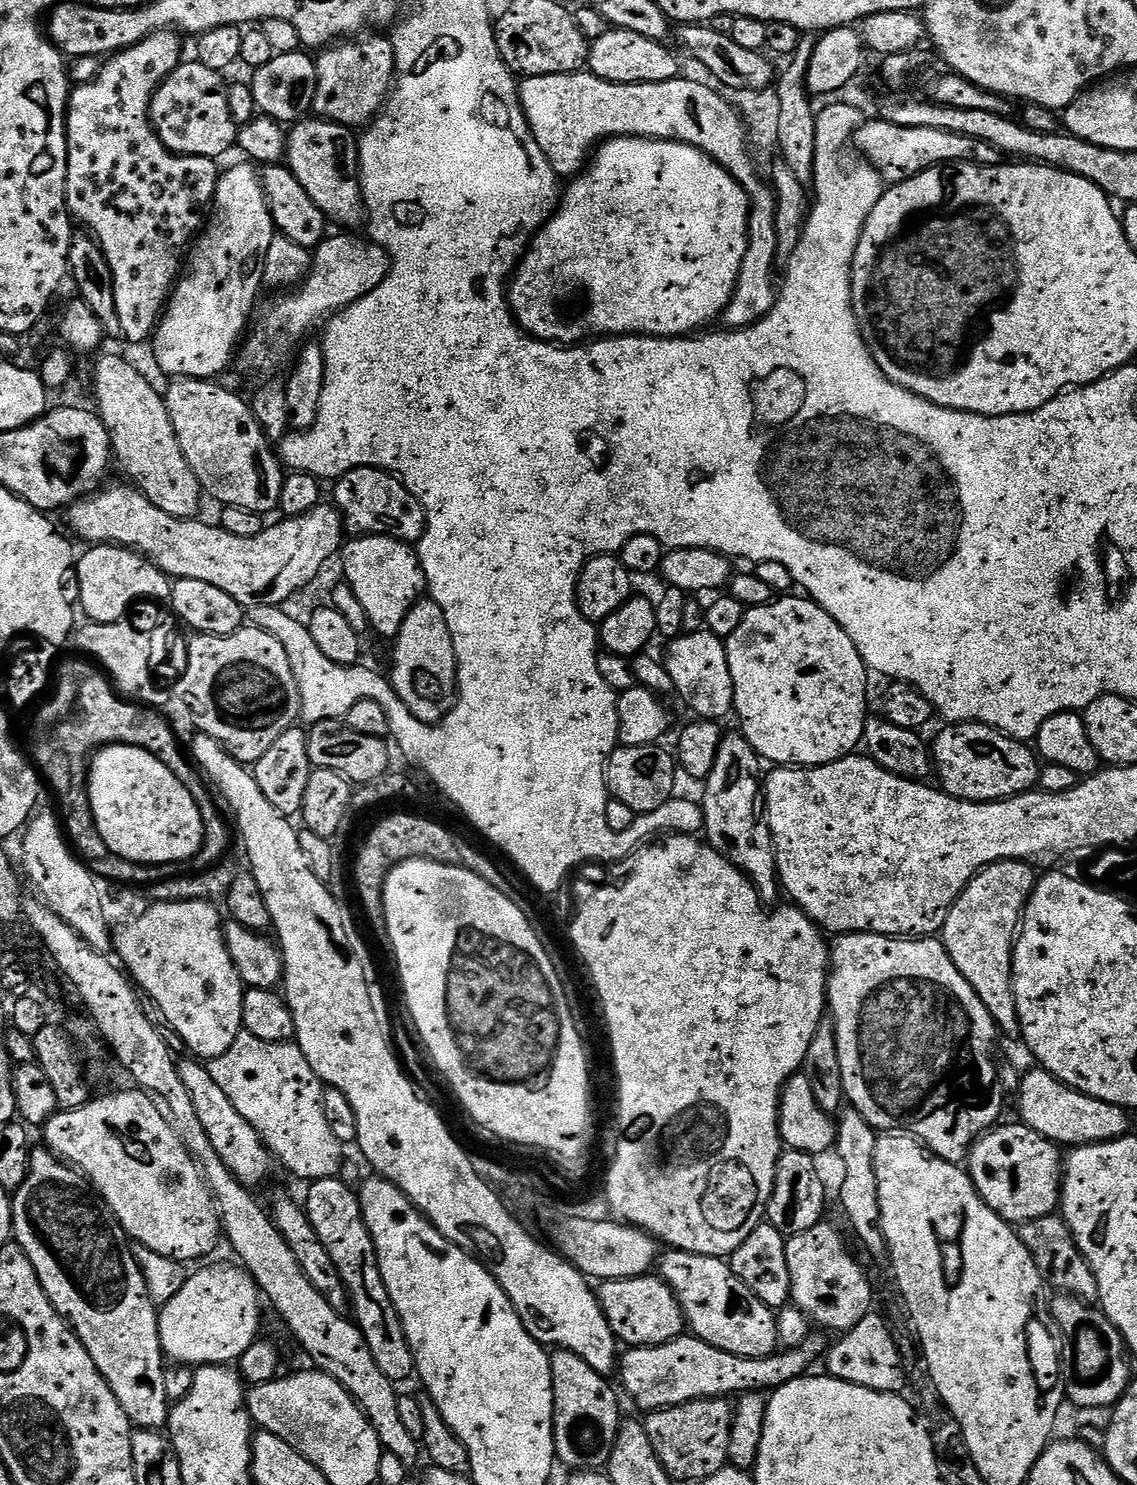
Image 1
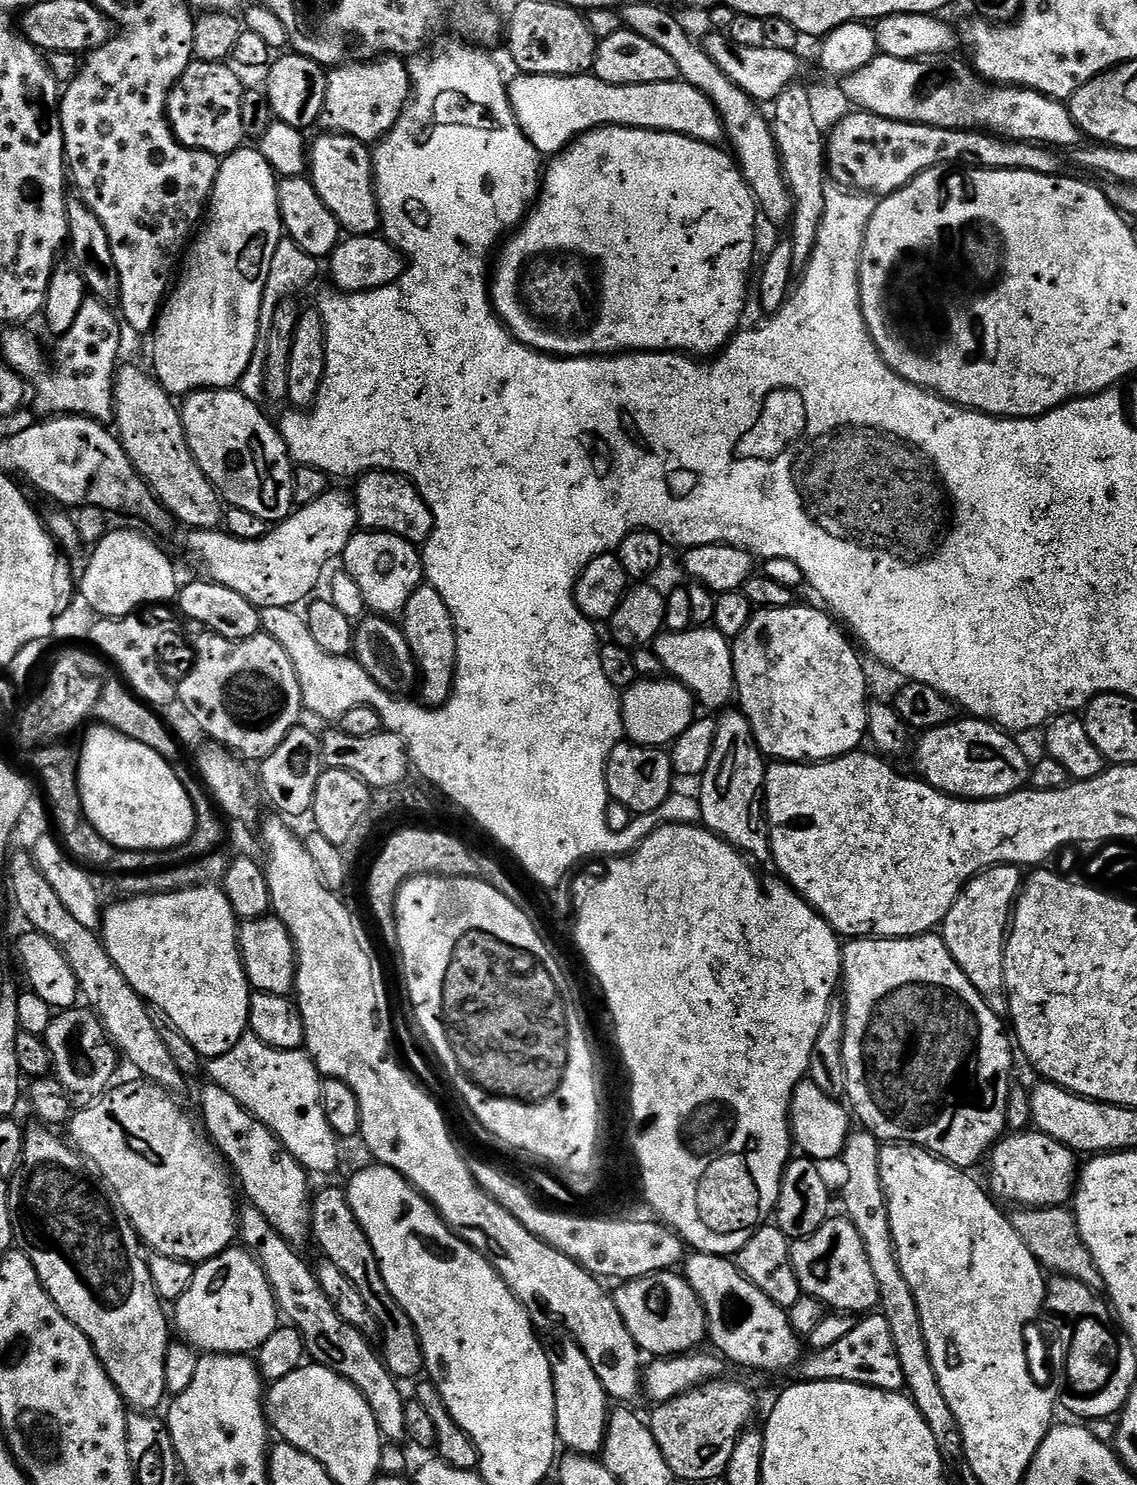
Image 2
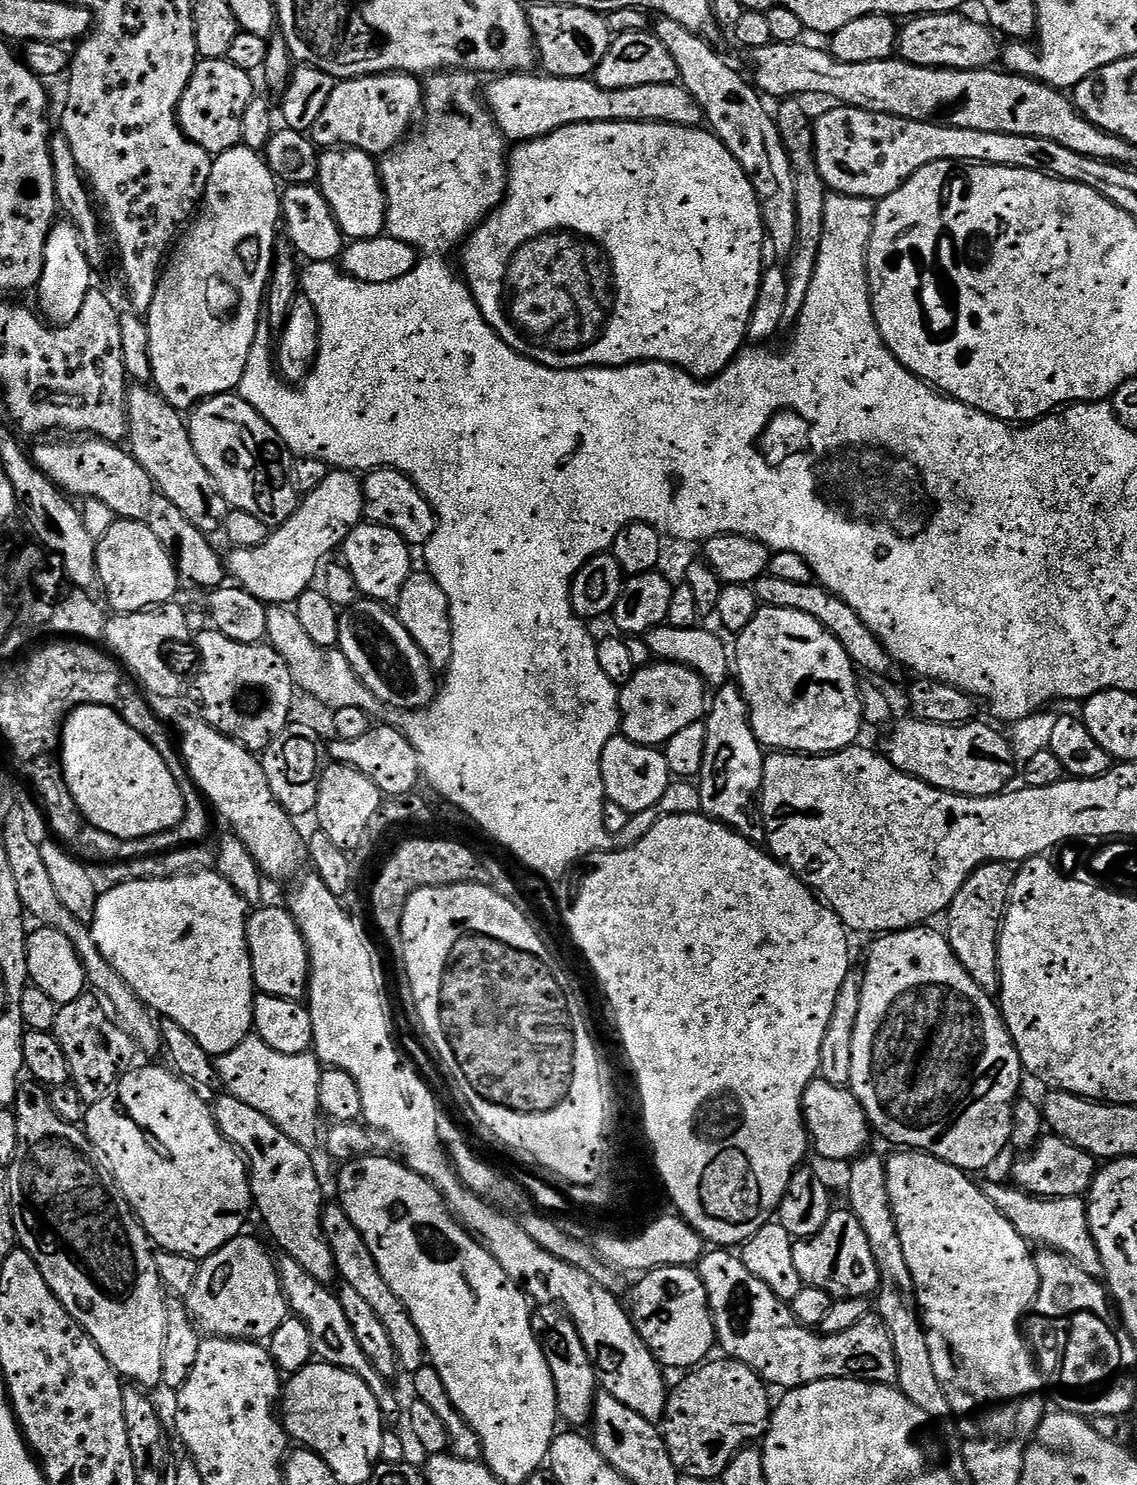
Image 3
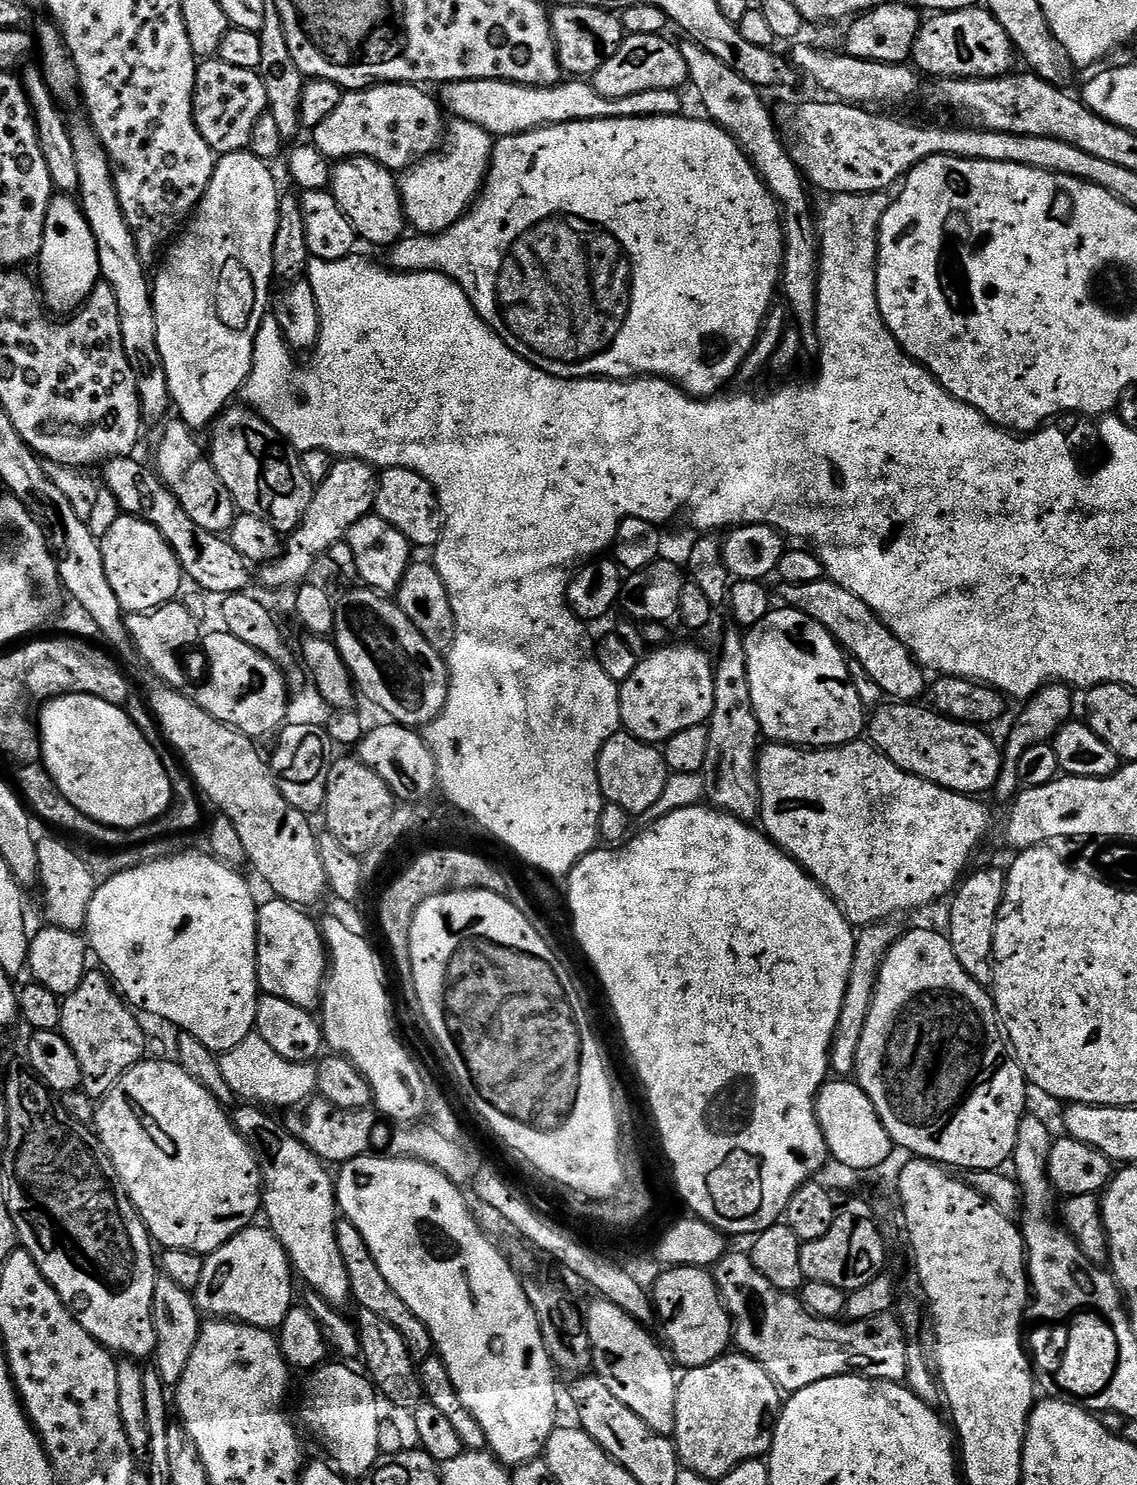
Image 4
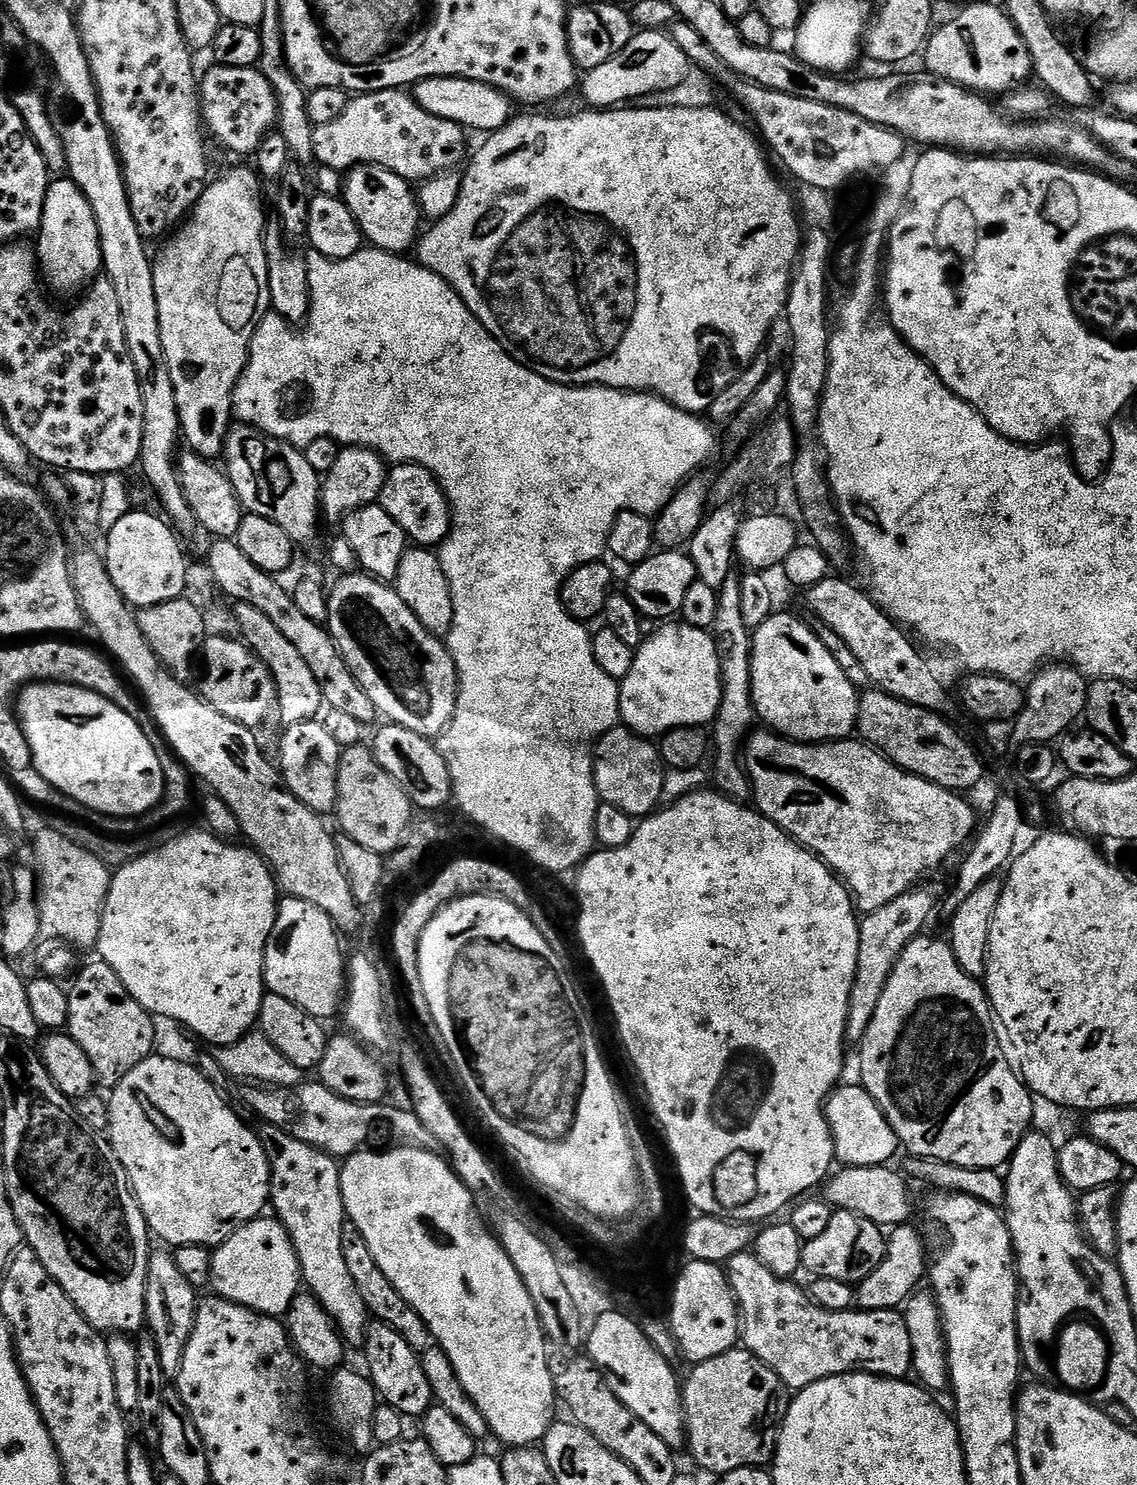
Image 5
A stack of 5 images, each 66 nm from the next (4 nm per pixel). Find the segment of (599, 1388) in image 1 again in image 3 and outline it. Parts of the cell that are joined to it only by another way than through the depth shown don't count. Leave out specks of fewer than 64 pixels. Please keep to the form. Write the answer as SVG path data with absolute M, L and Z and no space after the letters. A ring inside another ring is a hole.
M563 1314L552 1316L545 1326L544 1332L538 1336L542 1346L542 1354L546 1358L546 1366L550 1366L550 1374L554 1378L554 1390L556 1391L556 1411L559 1419L564 1420L565 1425L587 1425L592 1419L592 1405L596 1403L598 1385L596 1383L596 1371L586 1354L586 1346L582 1346L580 1331L574 1326L574 1322Z

